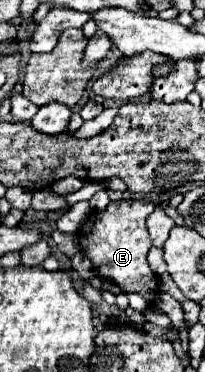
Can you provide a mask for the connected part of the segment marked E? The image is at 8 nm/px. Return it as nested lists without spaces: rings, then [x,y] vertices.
[[[114,201],[106,207],[106,211],[92,211],[78,235],[80,249],[92,261],[98,277],[120,285],[128,293],[142,295],[148,303],[154,303],[158,295],[158,279],[146,261],[148,249],[152,247],[146,229],[146,217],[152,211],[154,203],[150,201]]]

